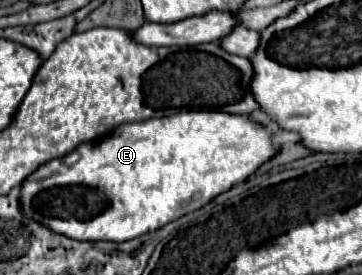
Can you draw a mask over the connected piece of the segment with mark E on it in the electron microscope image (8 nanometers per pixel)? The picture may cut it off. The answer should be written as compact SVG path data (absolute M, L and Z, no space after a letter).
M178 112L174 116L150 118L138 124L122 124L110 136L80 144L74 152L50 160L30 174L22 184L22 210L54 232L74 240L124 242L146 232L160 230L168 222L206 206L218 194L224 194L234 184L244 182L278 152L280 148L274 146L272 134L264 124L248 116L234 116L226 112Z

